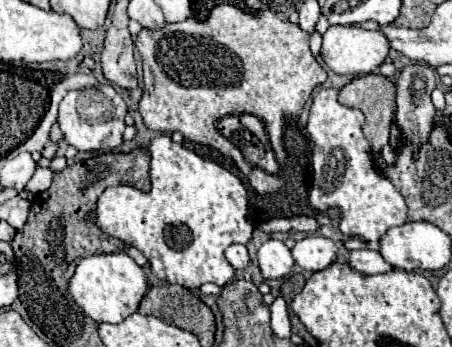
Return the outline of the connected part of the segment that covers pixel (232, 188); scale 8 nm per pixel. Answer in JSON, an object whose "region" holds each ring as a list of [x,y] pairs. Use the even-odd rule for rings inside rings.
{"region":[[[167,134],[153,138],[149,152],[149,178],[153,186],[151,192],[145,194],[133,188],[133,196],[121,198],[119,186],[105,190],[97,200],[97,226],[107,236],[121,238],[127,246],[139,248],[147,256],[151,270],[161,280],[181,284],[191,290],[197,290],[207,282],[213,282],[217,286],[229,284],[235,276],[235,268],[225,260],[225,248],[235,242],[247,244],[253,232],[253,224],[247,222],[247,190],[243,182],[213,160],[205,160],[183,144],[175,144]]]}

